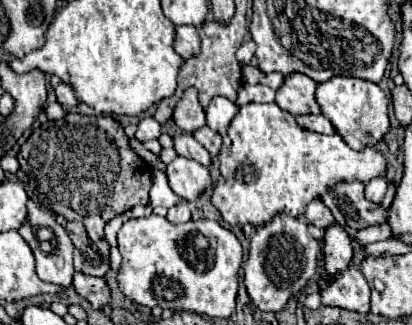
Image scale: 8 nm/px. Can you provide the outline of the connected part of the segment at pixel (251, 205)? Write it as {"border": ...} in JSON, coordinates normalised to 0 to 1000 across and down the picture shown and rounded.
{"border":[[[595,320],[566,363],[532,474],[536,548],[517,578],[512,622],[556,689],[648,689],[672,658],[726,671],[740,634],[779,609],[794,585],[828,560],[871,554],[896,566],[915,542],[934,542],[939,492],[905,455],[852,462],[837,431],[813,412],[769,412],[721,382],[716,357],[672,320]]]}

